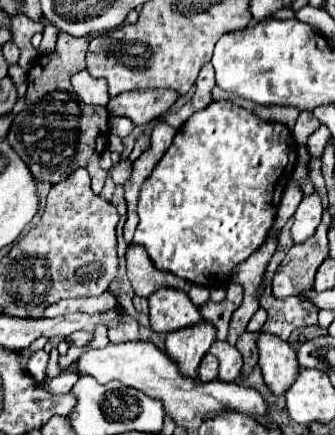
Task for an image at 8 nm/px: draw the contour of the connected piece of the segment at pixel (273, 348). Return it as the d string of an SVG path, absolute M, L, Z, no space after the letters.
M260 334L258 350L258 364L262 368L262 376L268 390L276 396L284 394L292 386L292 380L296 380L296 372L300 370L296 352L288 342L282 342L278 336L272 334Z

